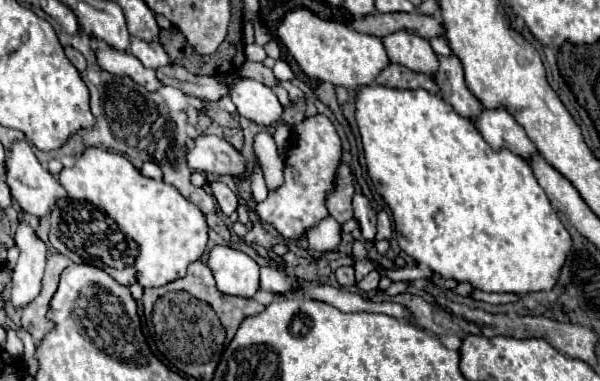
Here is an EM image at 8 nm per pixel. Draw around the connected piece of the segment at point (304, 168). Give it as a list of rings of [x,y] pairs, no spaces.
[[[316,114],[294,126],[296,140],[292,150],[288,152],[284,166],[284,186],[276,192],[270,192],[268,198],[256,204],[256,212],[262,220],[270,222],[284,238],[300,238],[304,230],[318,224],[328,216],[324,208],[324,200],[328,192],[334,188],[334,174],[342,154],[340,136],[330,122],[328,116]]]

